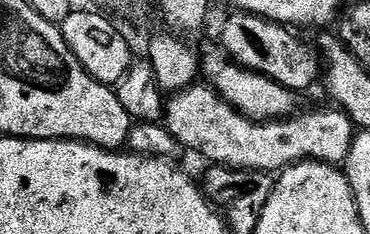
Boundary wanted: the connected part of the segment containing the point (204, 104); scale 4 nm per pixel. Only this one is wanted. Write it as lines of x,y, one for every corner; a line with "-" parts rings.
193,85
185,91
175,92
167,100
162,123
181,148
189,147
194,154
209,159
209,164
243,171
279,173
305,159
340,165
348,158
354,138
352,118
342,110
331,110
308,111
305,115
297,113
287,119
258,123
238,114
214,88

